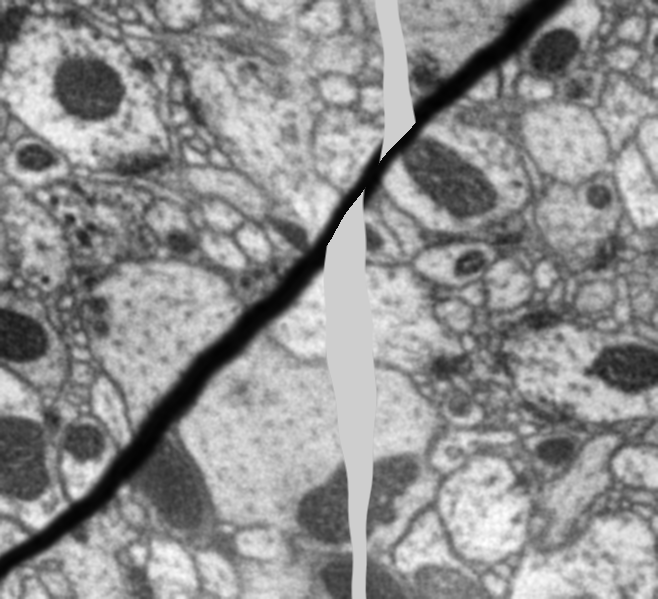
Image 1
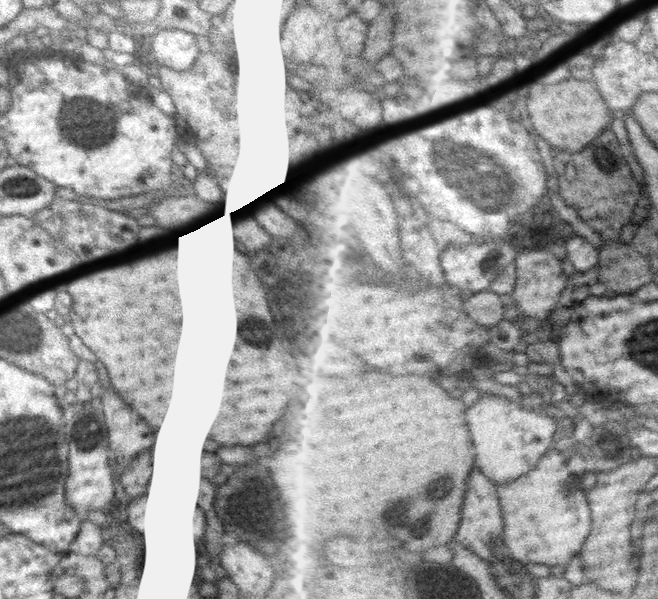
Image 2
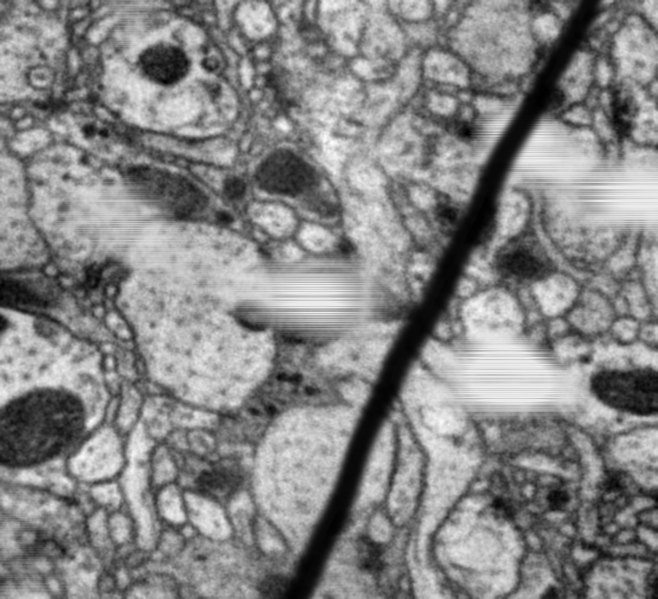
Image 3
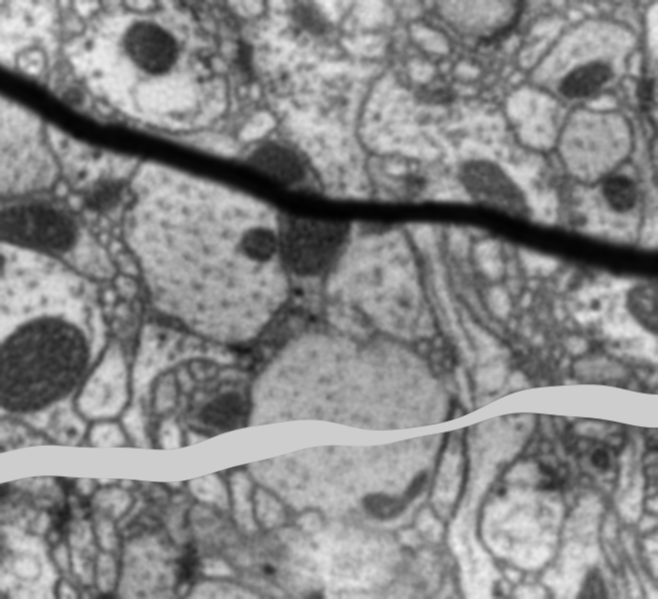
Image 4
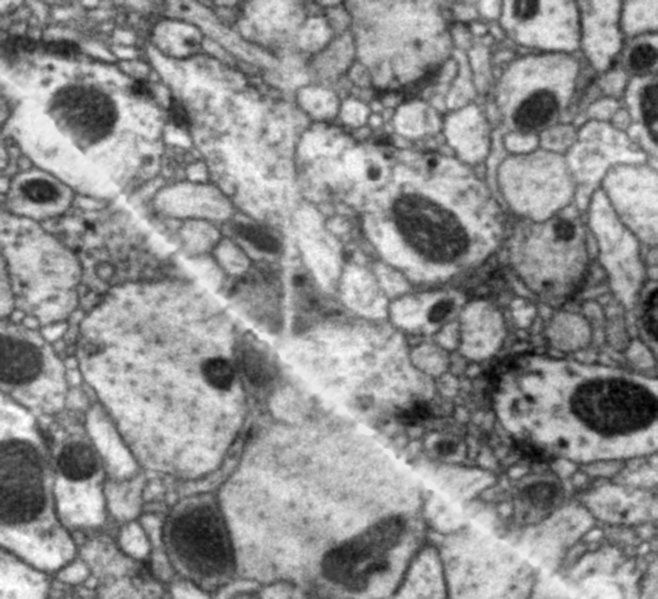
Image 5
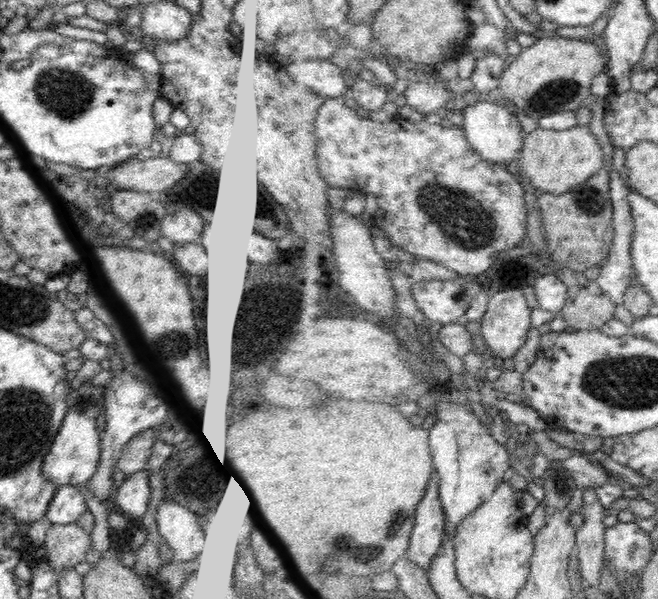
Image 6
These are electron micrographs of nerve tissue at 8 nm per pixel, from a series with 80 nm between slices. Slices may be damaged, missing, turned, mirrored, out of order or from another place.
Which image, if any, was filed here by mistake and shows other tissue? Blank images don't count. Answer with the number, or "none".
none

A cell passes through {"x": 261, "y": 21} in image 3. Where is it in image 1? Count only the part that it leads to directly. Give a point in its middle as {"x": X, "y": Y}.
{"x": 178, "y": 10}

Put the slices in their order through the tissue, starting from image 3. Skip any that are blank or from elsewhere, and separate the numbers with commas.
3, 4, 6, 2, 5, 1

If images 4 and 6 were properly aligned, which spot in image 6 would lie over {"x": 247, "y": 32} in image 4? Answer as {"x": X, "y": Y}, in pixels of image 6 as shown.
{"x": 171, "y": 61}

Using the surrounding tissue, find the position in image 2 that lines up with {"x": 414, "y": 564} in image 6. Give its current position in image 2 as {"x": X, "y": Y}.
{"x": 464, "y": 538}

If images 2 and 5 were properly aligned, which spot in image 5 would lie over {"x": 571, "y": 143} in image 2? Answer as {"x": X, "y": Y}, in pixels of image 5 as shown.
{"x": 531, "y": 211}

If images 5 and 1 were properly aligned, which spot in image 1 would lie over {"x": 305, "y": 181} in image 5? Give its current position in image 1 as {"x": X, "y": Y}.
{"x": 323, "y": 170}

